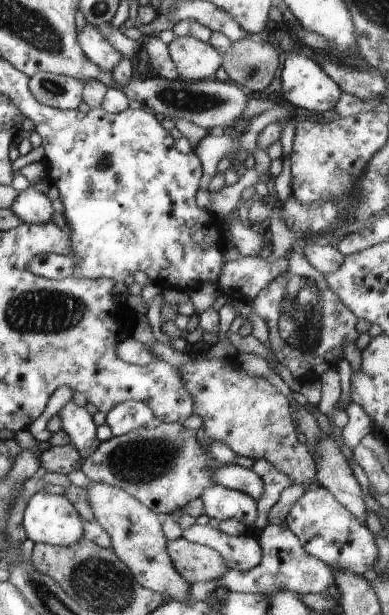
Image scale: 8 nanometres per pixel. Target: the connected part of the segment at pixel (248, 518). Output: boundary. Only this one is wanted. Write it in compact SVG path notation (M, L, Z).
M213 485L200 496L206 508L206 515L217 520L237 520L247 528L258 517L257 501L248 494L225 488L221 485Z

